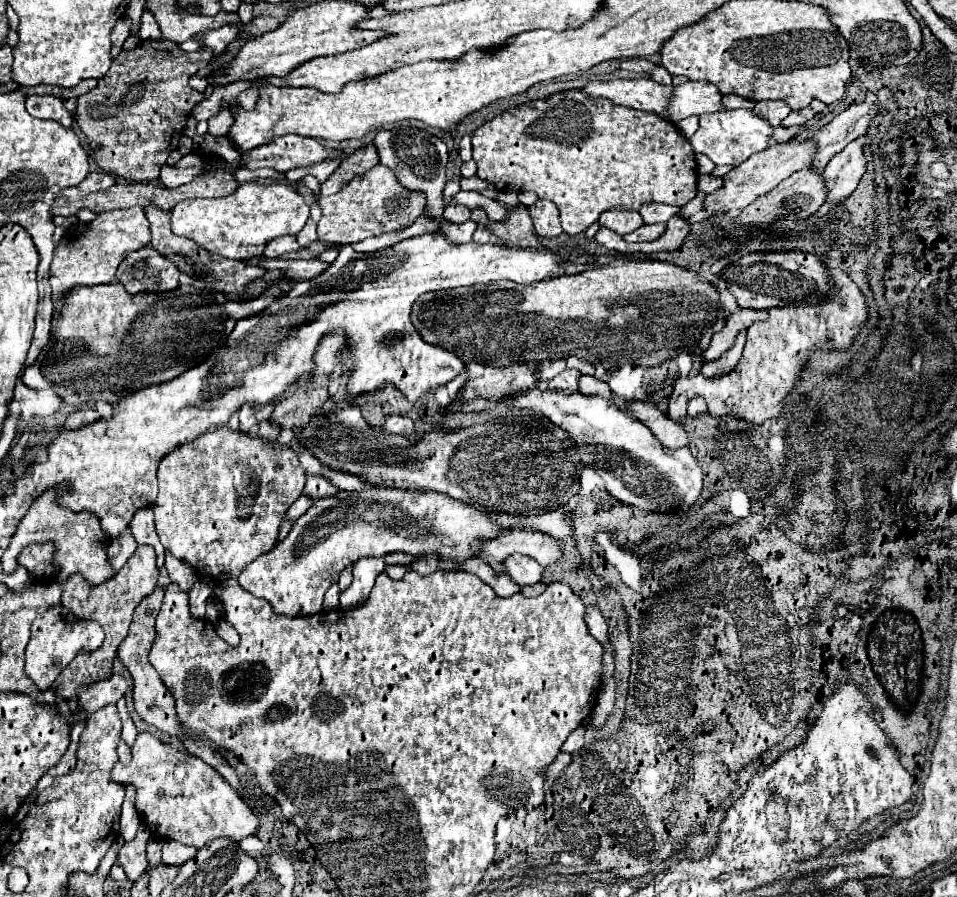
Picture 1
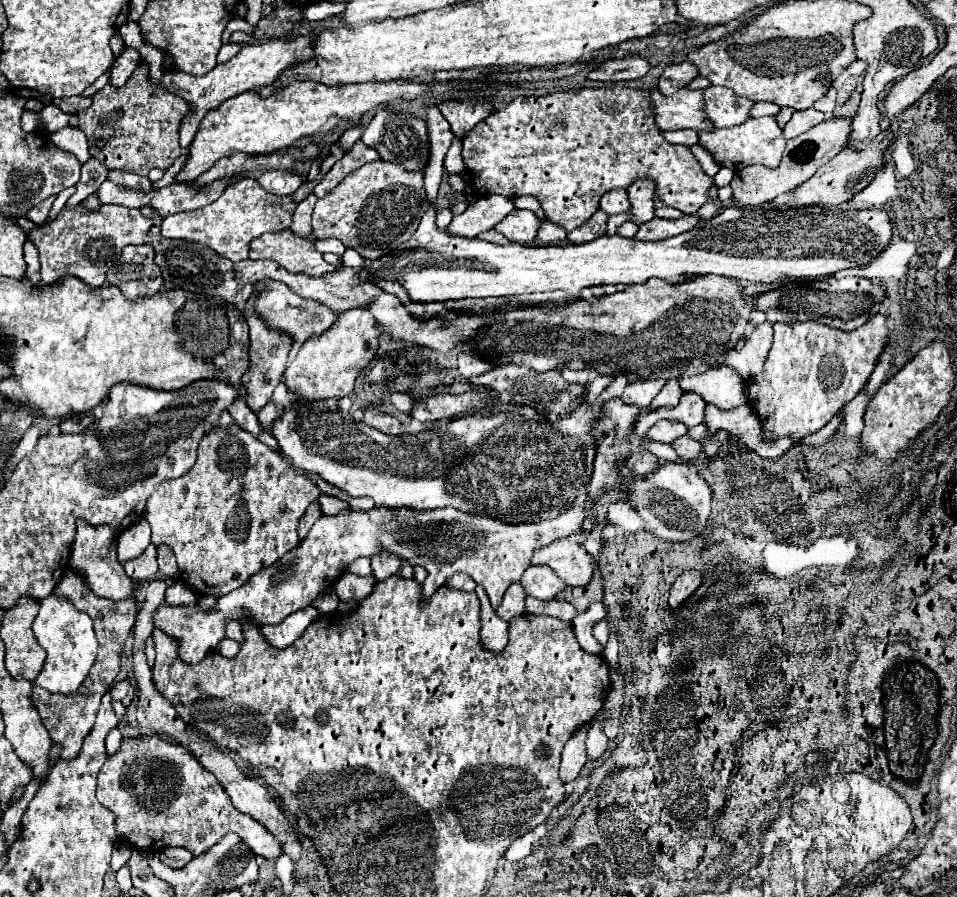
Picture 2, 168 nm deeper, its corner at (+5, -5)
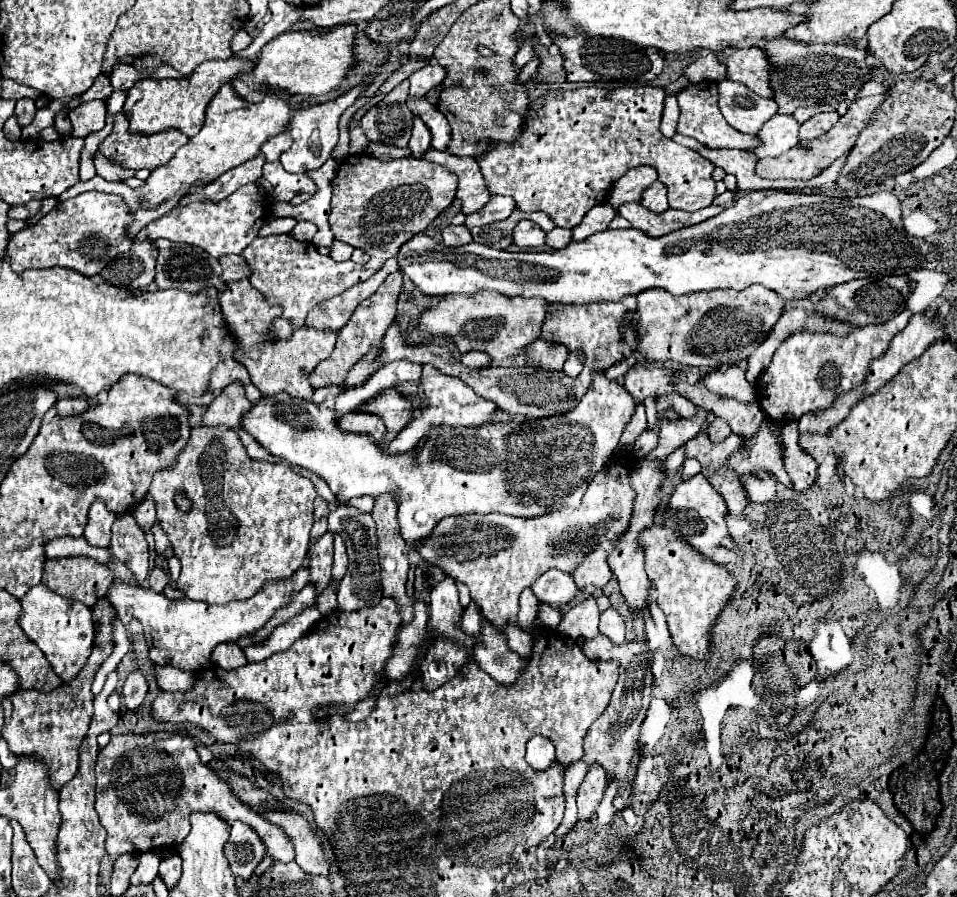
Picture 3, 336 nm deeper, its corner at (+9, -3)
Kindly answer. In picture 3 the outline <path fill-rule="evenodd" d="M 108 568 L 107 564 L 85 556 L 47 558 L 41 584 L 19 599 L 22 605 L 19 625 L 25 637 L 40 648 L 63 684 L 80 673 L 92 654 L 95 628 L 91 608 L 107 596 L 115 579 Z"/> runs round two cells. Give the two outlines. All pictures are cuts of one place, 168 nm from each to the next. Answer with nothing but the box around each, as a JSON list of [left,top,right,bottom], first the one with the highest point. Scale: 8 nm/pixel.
[[41,556,115,608],[19,584,95,684]]

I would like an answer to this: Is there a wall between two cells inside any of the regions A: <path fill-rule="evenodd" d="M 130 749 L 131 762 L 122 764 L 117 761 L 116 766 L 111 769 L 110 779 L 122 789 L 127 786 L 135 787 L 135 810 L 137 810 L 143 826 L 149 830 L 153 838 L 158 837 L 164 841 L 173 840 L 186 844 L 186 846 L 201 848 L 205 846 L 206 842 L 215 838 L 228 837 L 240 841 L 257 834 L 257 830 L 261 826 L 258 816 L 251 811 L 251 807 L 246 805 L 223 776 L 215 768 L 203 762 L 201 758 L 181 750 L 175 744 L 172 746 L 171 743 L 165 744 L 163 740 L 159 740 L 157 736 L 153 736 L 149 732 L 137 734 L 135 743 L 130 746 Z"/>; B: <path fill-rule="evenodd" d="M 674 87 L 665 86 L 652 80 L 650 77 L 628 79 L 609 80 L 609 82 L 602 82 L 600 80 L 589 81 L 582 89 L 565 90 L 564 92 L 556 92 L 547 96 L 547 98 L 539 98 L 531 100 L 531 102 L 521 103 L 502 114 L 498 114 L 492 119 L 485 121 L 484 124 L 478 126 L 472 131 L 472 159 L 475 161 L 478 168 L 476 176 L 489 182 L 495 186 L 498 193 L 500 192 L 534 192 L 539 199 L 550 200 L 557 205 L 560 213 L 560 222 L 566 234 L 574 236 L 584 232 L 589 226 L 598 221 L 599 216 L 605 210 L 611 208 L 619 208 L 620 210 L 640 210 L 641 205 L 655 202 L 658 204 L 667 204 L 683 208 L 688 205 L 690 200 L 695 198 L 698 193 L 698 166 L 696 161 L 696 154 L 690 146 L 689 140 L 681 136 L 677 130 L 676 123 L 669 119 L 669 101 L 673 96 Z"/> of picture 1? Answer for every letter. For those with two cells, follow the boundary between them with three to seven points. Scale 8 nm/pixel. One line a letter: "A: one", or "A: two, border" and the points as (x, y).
A: one
B: two, border (581, 90), (590, 96), (607, 97), (617, 104), (656, 113), (668, 119)

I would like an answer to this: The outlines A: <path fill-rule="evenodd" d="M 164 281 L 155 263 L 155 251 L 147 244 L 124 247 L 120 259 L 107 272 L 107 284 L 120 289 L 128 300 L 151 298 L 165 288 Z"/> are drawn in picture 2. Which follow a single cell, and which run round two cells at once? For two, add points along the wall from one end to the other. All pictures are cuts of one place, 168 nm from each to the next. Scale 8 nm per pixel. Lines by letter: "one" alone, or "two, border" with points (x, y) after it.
A: one

